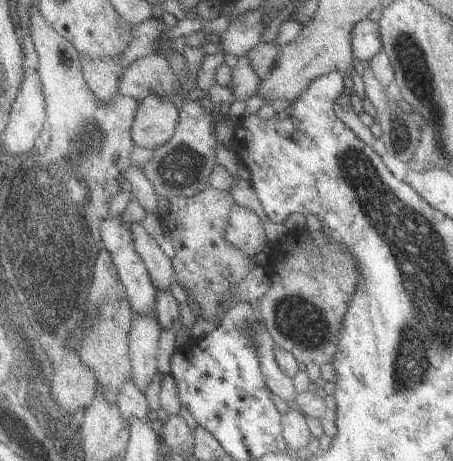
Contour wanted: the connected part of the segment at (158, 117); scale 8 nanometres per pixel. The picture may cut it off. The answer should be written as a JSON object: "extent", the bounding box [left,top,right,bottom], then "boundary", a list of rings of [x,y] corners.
{"extent":[132,93,180,150],"boundary":[[[150,93],[141,101],[132,125],[136,145],[154,150],[167,143],[180,125],[180,111],[166,96]]]}

